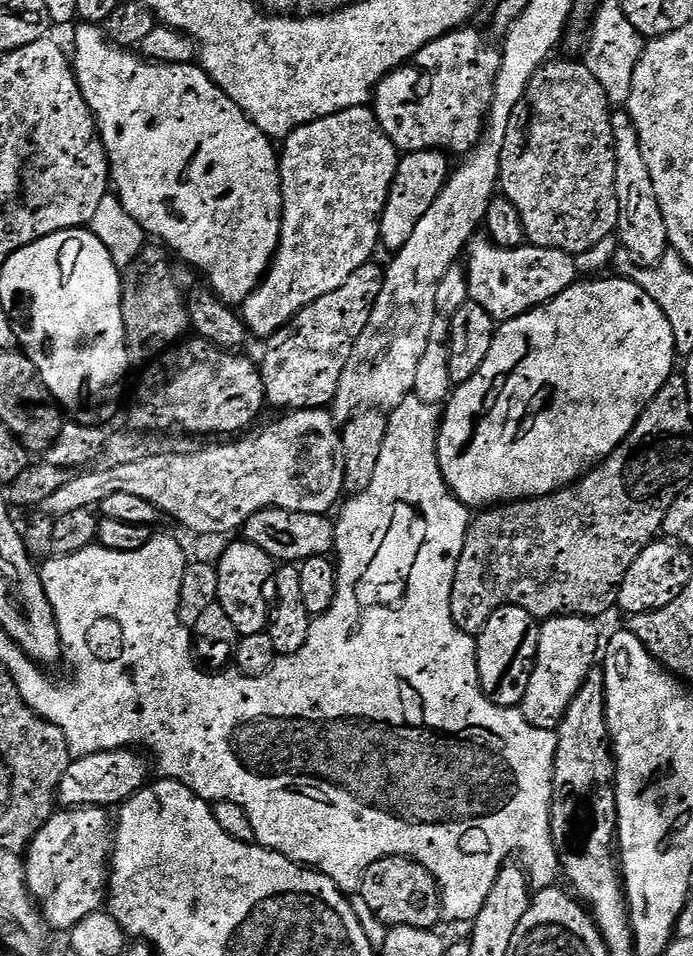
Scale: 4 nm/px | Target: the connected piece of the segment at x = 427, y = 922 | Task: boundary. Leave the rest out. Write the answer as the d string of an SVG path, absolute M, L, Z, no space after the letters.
M387 856L381 860L376 860L364 872L364 877L360 880L359 899L364 899L364 904L384 923L384 926L394 928L427 928L435 929L436 916L441 915L440 893L435 886L432 876L425 871L422 865L407 856Z

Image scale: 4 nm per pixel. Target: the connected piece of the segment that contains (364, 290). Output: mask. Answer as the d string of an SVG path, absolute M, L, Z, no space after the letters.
M376 262L363 264L338 290L330 290L330 294L322 294L310 306L306 306L288 323L283 330L267 337L268 349L264 357L258 360L260 378L264 387L264 398L269 405L280 410L299 410L301 408L328 408L336 397L338 382L342 378L342 370L346 370L346 362L354 350L356 340L362 334L366 322L372 313L374 302L380 293L380 283L384 281L384 268Z

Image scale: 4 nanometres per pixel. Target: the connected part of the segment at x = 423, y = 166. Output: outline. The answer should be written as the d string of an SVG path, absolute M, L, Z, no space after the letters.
M440 150L427 152L410 152L399 157L396 173L386 198L386 206L380 215L380 244L389 248L389 253L396 251L406 244L418 218L426 214L434 198L444 189L450 175L449 157Z

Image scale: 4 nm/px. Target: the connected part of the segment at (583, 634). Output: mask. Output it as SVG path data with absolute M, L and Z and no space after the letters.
M554 616L539 625L536 637L536 658L532 661L532 671L528 673L528 685L518 706L524 721L542 730L559 729L564 721L570 702L584 684L588 673L593 671L598 653L602 648L602 636L596 633L591 619L582 616Z

